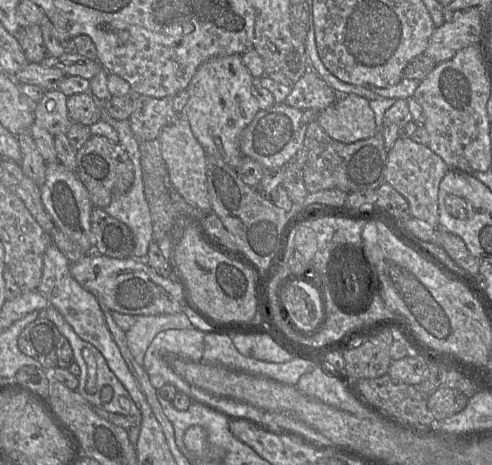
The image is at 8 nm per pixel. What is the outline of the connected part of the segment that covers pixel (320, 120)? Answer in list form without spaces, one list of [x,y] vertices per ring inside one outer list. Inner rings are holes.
[[[356,94],[339,95],[331,106],[318,113],[316,121],[329,137],[342,143],[354,143],[378,132],[369,100]]]

